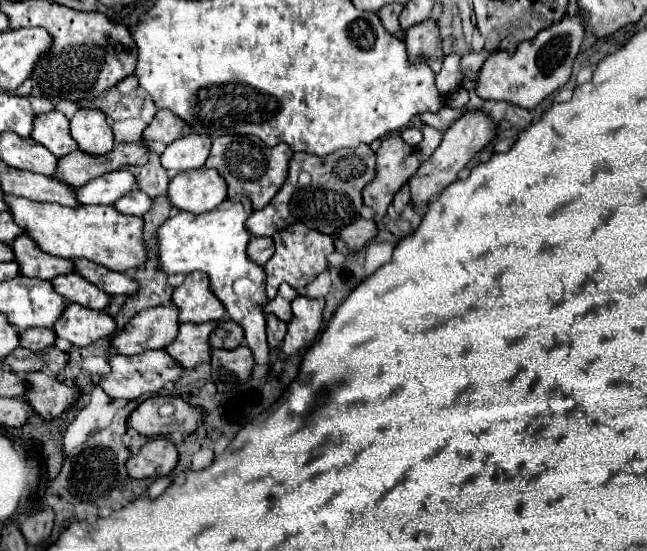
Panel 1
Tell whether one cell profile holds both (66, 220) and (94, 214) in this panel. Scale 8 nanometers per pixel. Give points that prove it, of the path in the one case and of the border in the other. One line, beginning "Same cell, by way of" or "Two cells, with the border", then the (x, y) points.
Same cell, by way of (69, 216), (74, 220)

